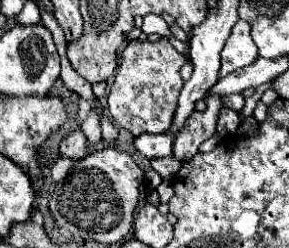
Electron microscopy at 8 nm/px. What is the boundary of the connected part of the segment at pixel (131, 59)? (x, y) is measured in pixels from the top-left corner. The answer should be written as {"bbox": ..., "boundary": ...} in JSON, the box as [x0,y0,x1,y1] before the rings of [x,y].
{"bbox":[108,38,186,136],"boundary":[[[166,38],[160,42],[128,42],[108,94],[108,108],[112,118],[134,136],[144,132],[166,132],[172,126],[178,94],[182,90],[182,78],[178,70],[184,62],[186,58]]]}

